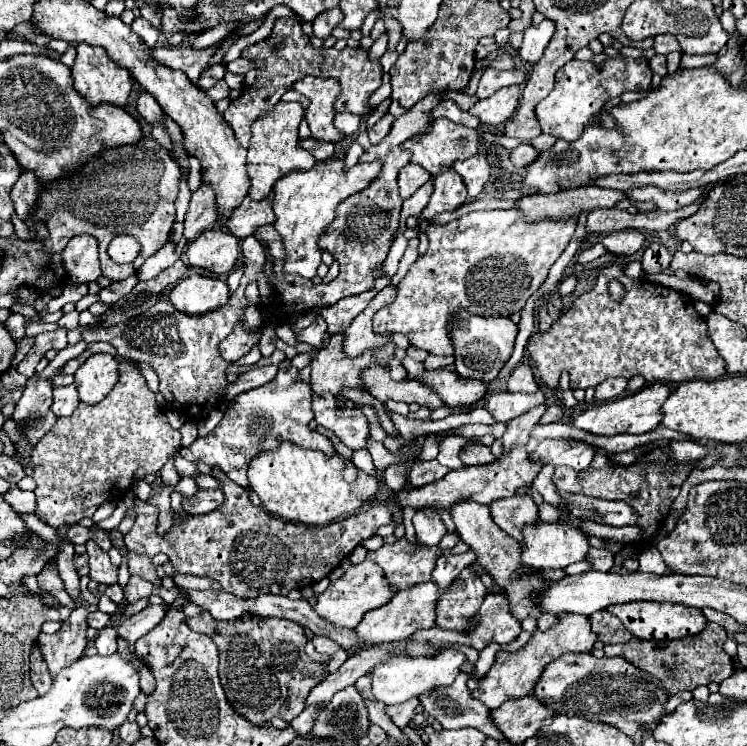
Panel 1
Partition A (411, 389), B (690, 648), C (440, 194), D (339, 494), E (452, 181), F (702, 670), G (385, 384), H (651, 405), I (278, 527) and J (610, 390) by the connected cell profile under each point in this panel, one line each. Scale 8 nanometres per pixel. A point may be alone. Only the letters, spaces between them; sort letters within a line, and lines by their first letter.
A G
B F
C E
D
H
I
J

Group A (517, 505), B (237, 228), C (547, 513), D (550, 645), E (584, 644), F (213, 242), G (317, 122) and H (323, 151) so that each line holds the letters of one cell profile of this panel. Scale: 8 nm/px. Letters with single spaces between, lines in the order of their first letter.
A
B
C
D E
F
G
H

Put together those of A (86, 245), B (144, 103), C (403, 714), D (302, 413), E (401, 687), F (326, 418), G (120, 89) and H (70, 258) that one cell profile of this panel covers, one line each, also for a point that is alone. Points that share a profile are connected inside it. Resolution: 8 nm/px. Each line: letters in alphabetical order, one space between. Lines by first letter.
A H
B
C
D
E
F
G

